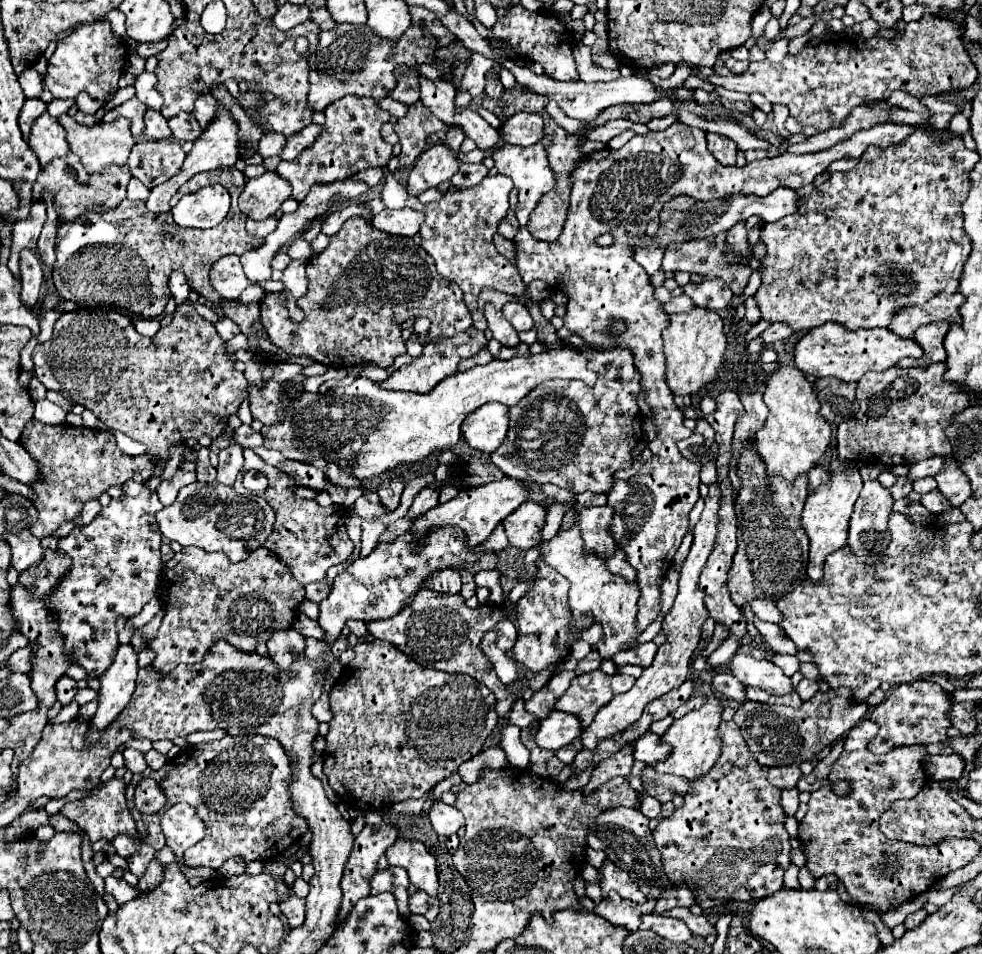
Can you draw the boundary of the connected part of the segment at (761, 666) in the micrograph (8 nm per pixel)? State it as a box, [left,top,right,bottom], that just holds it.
[732,653,794,695]

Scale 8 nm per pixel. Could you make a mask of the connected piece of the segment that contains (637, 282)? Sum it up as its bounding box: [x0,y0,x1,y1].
[492,121,914,633]

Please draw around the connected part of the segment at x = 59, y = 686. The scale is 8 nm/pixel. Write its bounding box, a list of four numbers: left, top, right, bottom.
[54,675,78,705]

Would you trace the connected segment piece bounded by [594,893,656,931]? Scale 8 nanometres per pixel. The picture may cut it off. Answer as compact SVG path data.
M610 893L602 897L600 903L594 905L594 913L608 919L612 925L628 927L630 931L634 931L640 925L640 917L652 913L654 905L656 905L656 899L652 899L650 895L646 903L636 905L632 901L622 899L618 893Z

